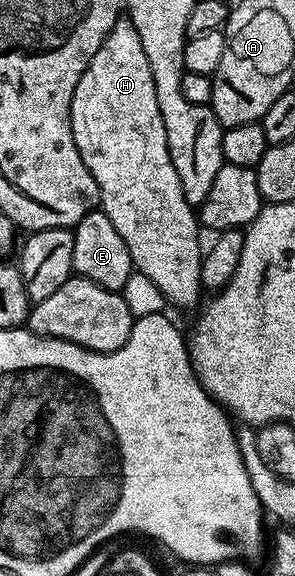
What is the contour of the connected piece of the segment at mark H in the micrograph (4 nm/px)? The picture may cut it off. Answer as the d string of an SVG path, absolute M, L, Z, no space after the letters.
M119 18L113 25L111 32L105 37L101 49L93 53L93 61L85 69L81 81L77 81L77 89L73 93L71 102L71 128L73 129L73 141L77 145L77 153L81 153L81 161L93 173L93 177L99 186L99 203L101 210L107 214L109 221L113 221L113 229L121 233L121 241L125 241L125 249L129 249L134 270L138 274L149 277L153 285L163 294L164 300L175 307L191 307L199 299L201 292L201 265L203 264L203 251L199 247L199 231L201 224L197 218L196 208L189 201L185 201L185 193L181 189L181 181L177 177L177 169L173 169L173 161L169 157L169 145L165 137L165 121L161 121L161 109L157 109L157 89L153 89L153 73L149 69L149 57L145 57L145 49L141 46L141 37L137 37L137 29L133 29L130 19Z

